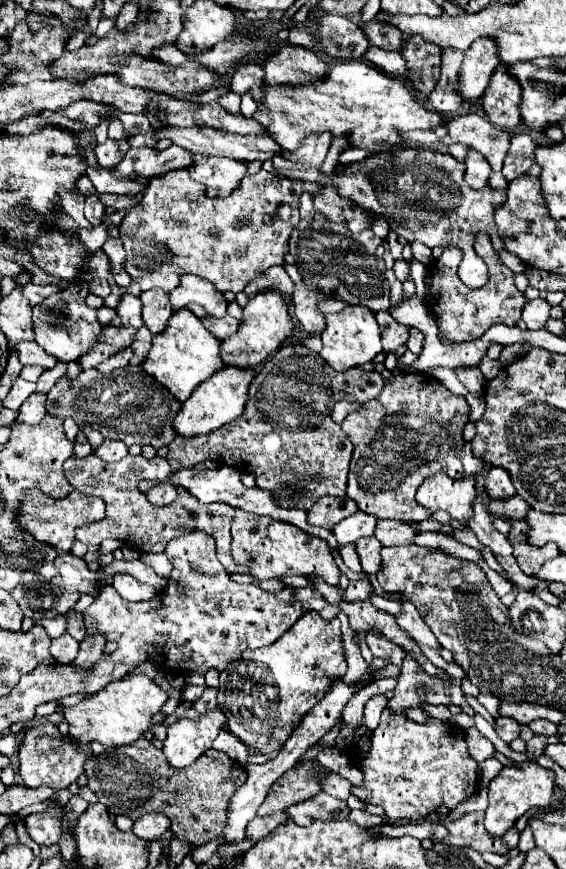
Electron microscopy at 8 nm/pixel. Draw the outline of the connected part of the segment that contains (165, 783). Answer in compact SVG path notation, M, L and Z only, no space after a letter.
M145 739L129 747L111 747L101 755L93 755L85 763L85 775L87 787L109 813L127 815L133 821L143 813L161 813L171 819L173 835L191 845L189 851L209 843L225 829L229 799L247 779L243 765L223 751L211 749L211 753L203 753L193 767L175 769L165 755L145 753Z

